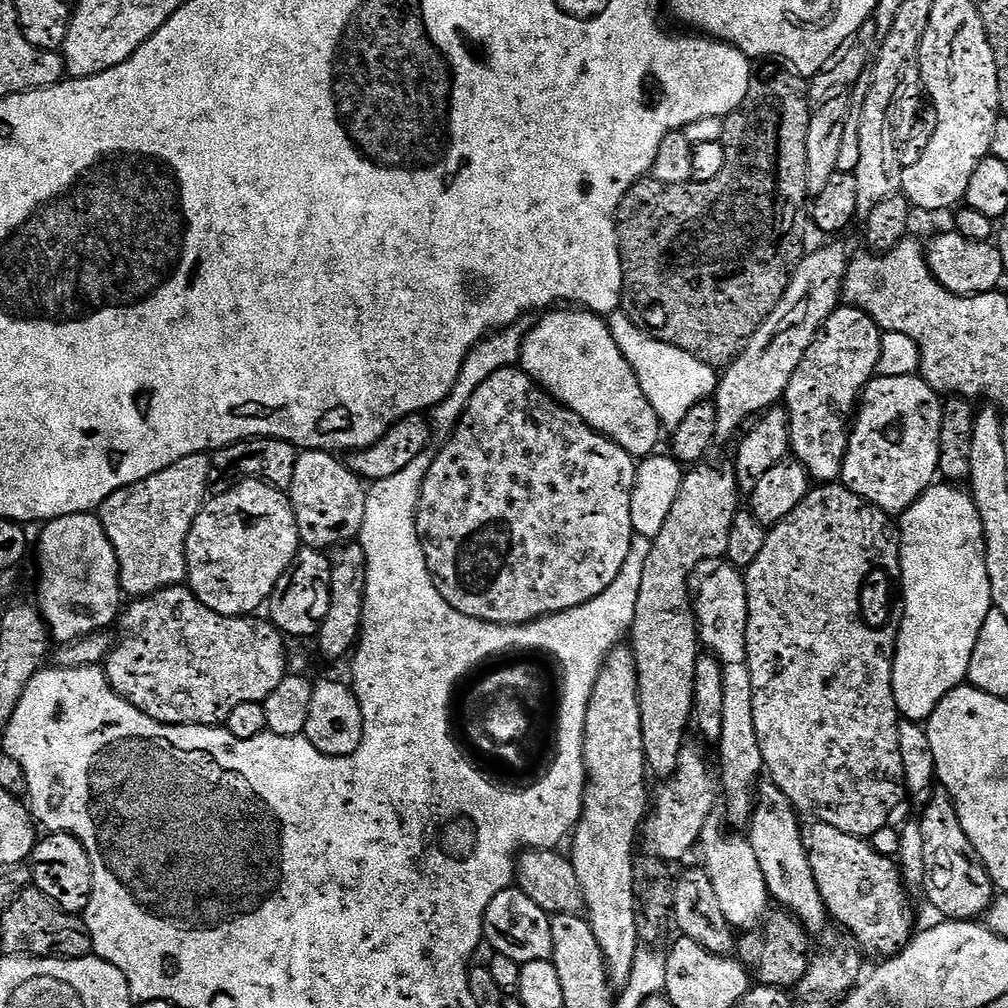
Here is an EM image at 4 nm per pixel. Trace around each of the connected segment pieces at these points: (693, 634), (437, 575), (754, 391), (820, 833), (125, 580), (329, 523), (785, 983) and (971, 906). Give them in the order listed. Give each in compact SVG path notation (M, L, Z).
M701 462L685 471L678 498L674 498L662 530L651 537L630 629L630 647L638 674L644 762L647 771L659 778L671 776L678 767L678 754L686 744L684 727L689 727L692 718L698 633L688 575L703 560L727 557L728 531L741 507L742 494L736 485L735 471L708 463Z
M516 366L498 369L490 374L490 378L486 378L486 382L482 382L482 386L478 386L478 390L474 390L460 420L442 446L444 449L432 456L432 465L422 482L420 500L416 504L416 533L426 566L436 581L436 589L442 598L446 598L446 602L450 602L450 606L454 606L454 610L491 624L527 626L541 618L554 616L557 612L572 612L578 606L598 598L598 594L602 594L602 590L614 582L632 549L634 539L630 498L636 481L637 461L629 452L622 450L622 446L595 432L563 404L551 404L549 397Z
M832 244L829 248L820 248L817 252L811 252L809 251L796 267L786 286L786 294L782 294L778 306L774 306L774 310L764 319L762 326L758 326L756 333L749 338L748 345L731 364L723 369L719 377L714 393L717 441L728 440L732 435L735 437L741 431L740 423L747 416L755 417L757 414L763 414L783 401L786 386L790 378L794 378L794 370L798 370L798 362L802 362L805 350L816 339L824 320L830 318L830 314L841 303L844 272L848 269L849 253L844 253L844 248L840 244Z
M808 822L800 833L802 846L810 858L810 870L814 870L814 882L818 882L818 894L822 894L824 909L829 917L855 941L857 947L869 956L891 958L908 945L914 935L912 912L908 909L909 889L905 887L899 863L893 857L883 856L873 850L867 839L851 836L829 824Z
M202 452L190 458L182 458L182 462L166 466L166 470L158 470L158 474L150 474L150 478L110 494L110 498L106 498L106 502L100 505L100 524L120 563L120 587L125 597L149 596L163 588L175 588L187 581L188 559L184 547L188 544L190 526L199 514L208 492L208 462L209 457Z
M301 451L294 462L294 478L292 485L286 490L286 495L292 505L292 513L296 519L300 543L303 547L331 550L339 545L355 541L359 537L364 517L366 488L360 477L355 476L348 469L347 463L333 453Z
M774 910L761 927L749 929L737 937L736 958L761 987L790 990L802 980L807 970L810 957L808 940L809 935L791 913Z
M947 794L939 795L925 806L924 813L918 817L926 862L922 892L928 895L929 902L941 912L944 920L975 921L983 917L991 906L994 885L958 822L951 798Z

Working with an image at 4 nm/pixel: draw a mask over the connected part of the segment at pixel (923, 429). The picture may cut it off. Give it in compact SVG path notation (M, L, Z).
M919 375L902 378L876 376L865 386L859 401L860 413L856 425L848 432L848 449L844 451L844 465L840 480L849 488L889 514L903 514L938 476L938 430L942 426L942 400L936 391Z

